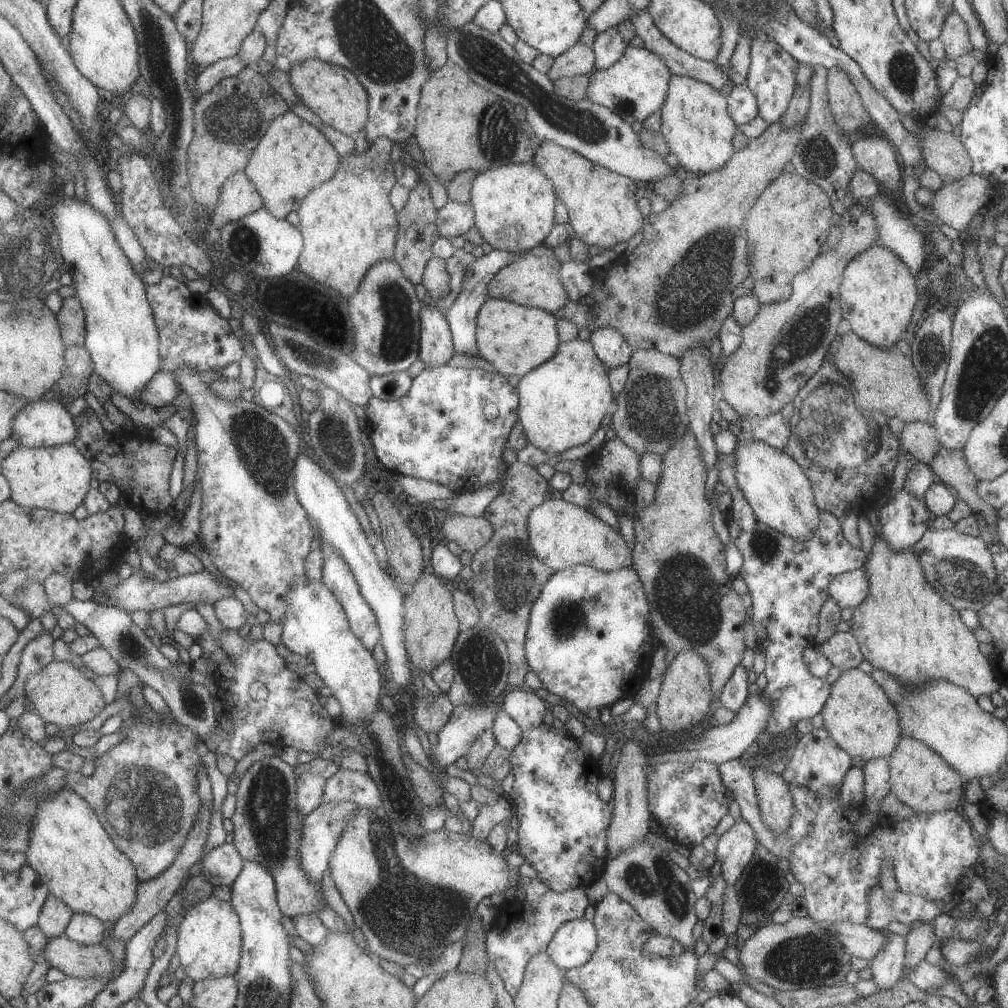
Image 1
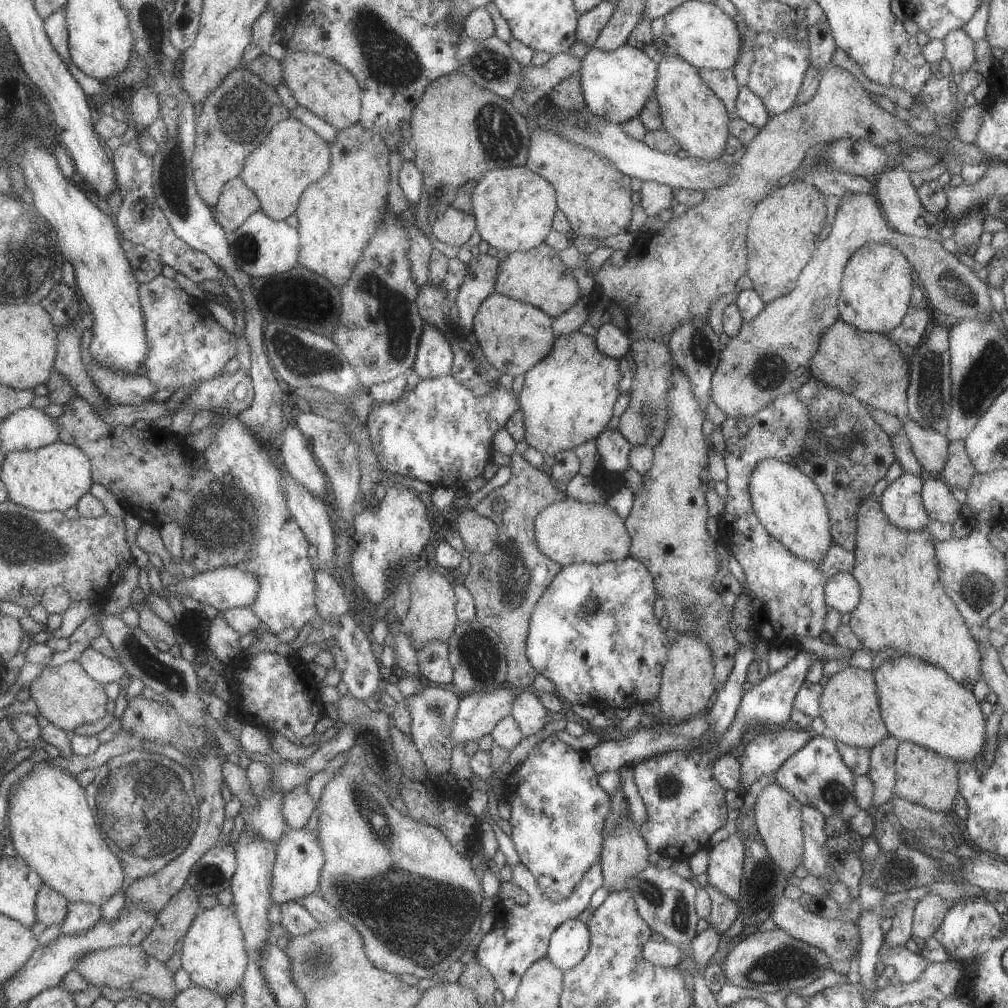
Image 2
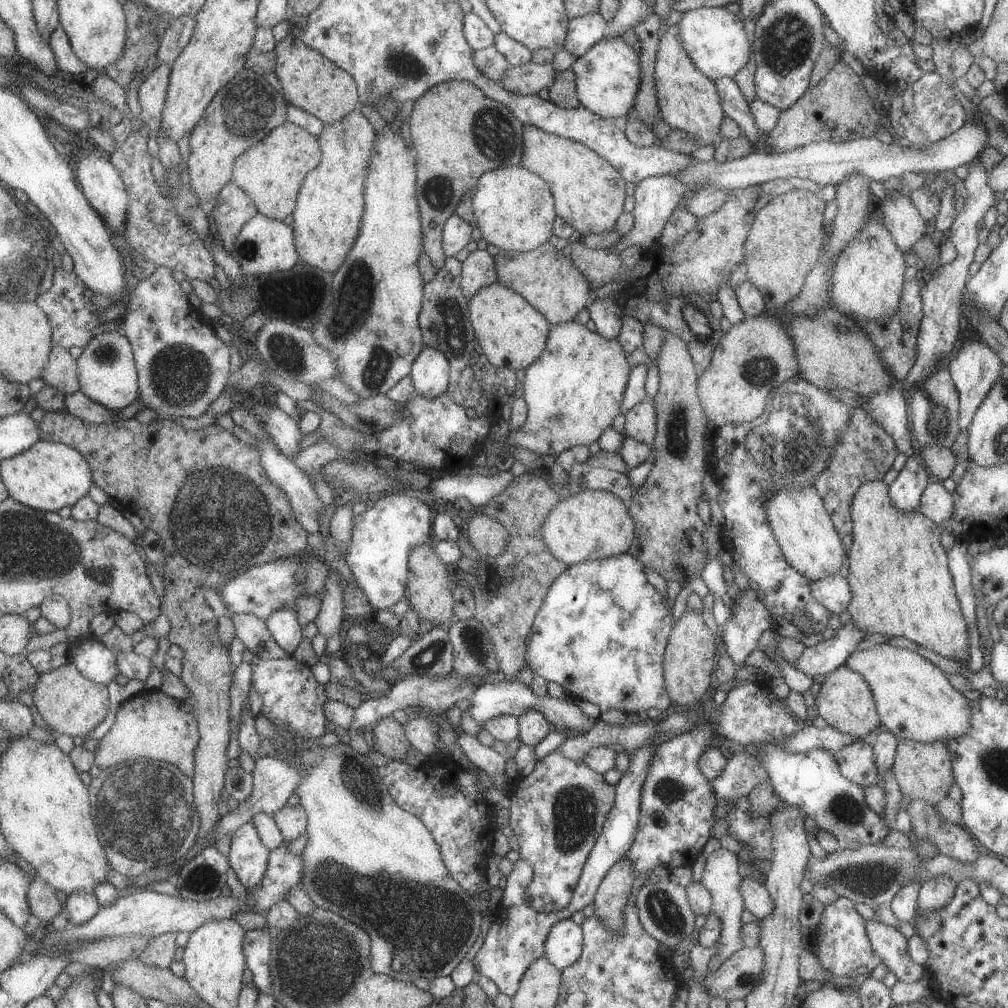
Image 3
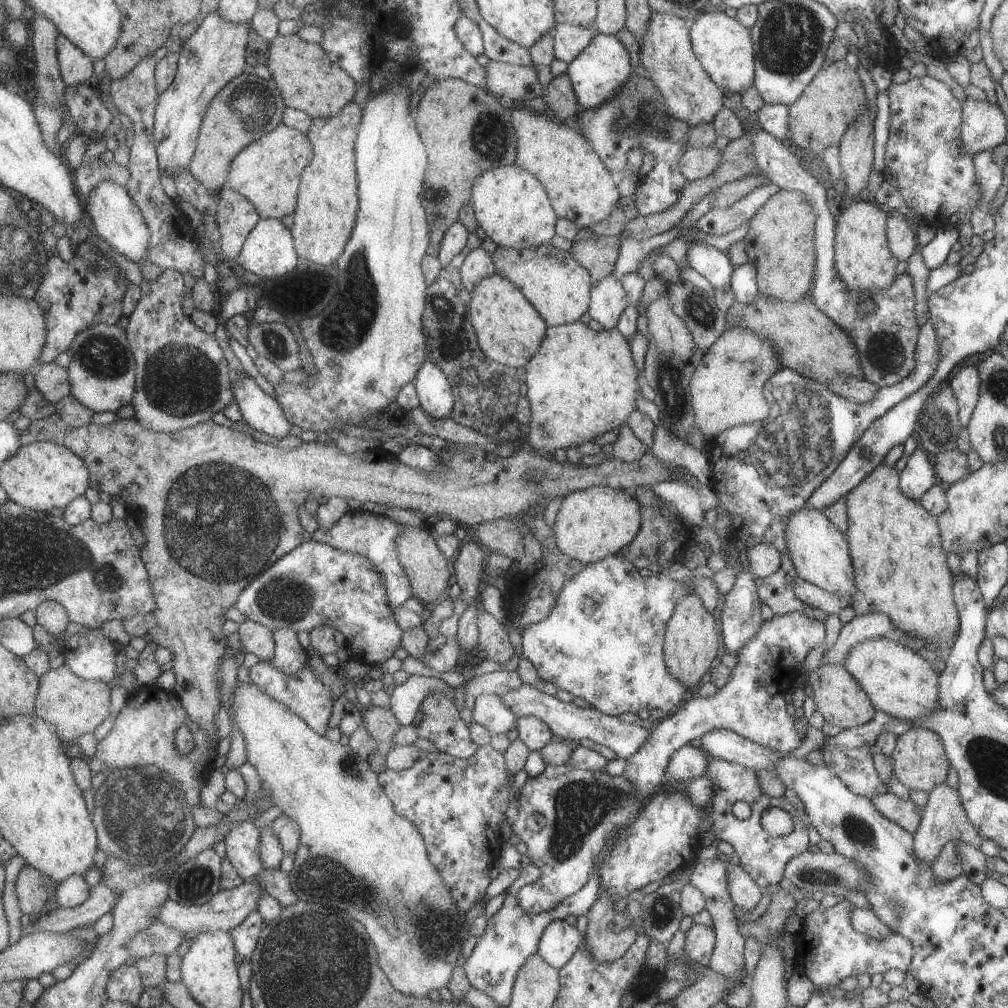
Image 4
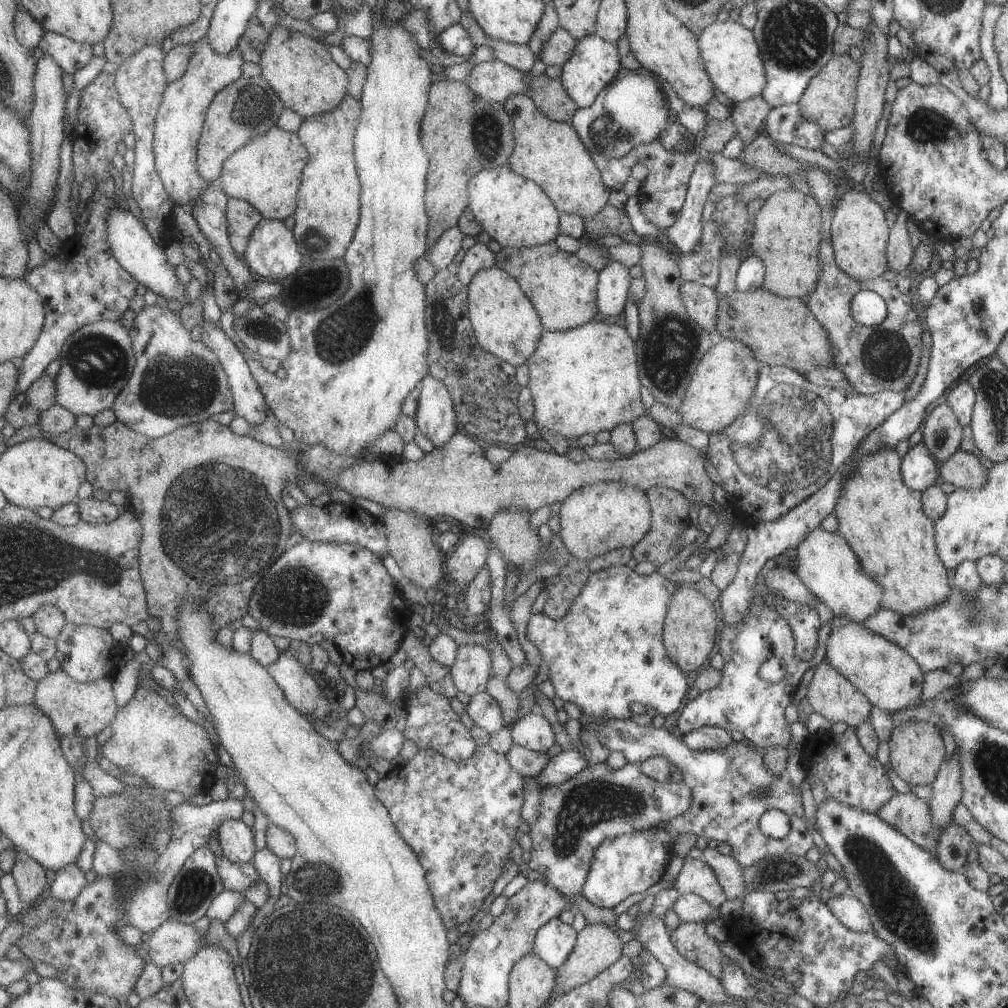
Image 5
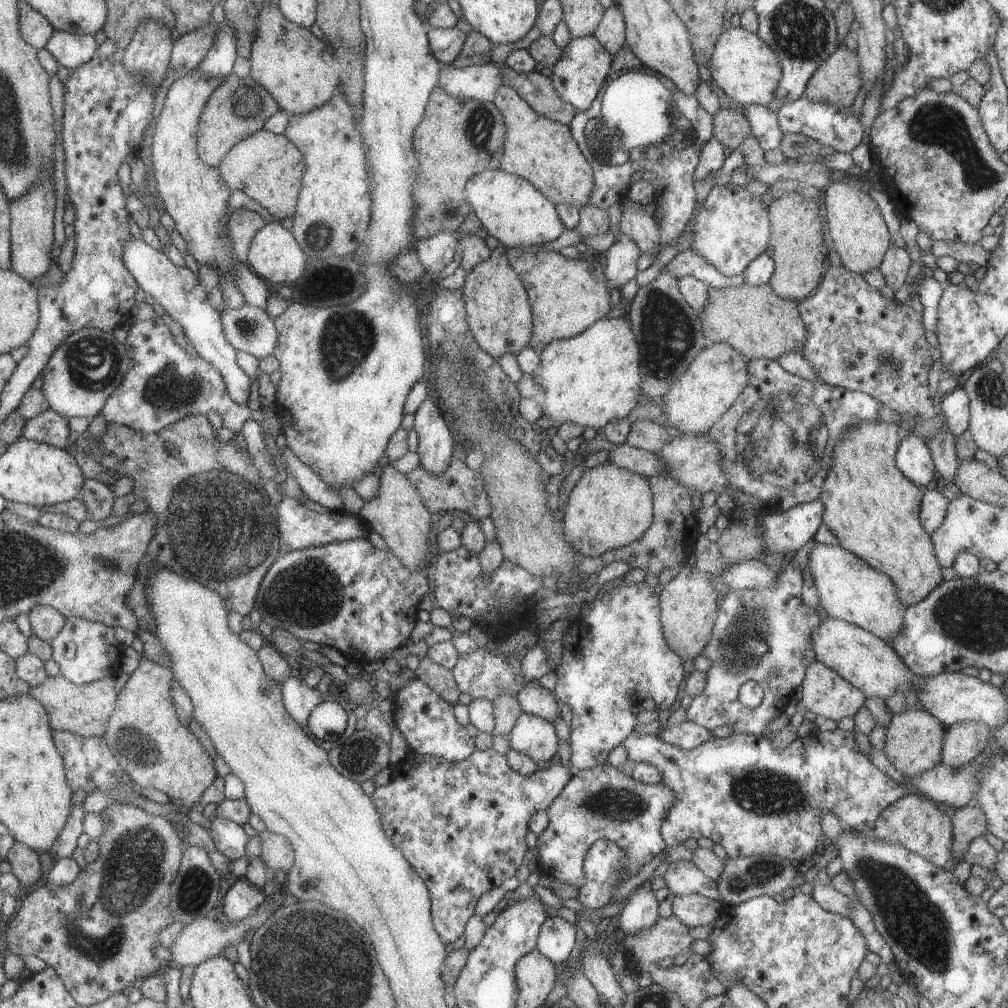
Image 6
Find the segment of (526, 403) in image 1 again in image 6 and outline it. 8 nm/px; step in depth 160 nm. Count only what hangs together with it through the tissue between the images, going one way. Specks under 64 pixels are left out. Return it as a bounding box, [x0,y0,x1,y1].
[533,315,641,428]

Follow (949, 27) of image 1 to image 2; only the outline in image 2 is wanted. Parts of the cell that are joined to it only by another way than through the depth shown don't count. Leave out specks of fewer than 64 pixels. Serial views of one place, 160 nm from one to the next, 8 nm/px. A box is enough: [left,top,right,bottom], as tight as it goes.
[942,28,974,73]

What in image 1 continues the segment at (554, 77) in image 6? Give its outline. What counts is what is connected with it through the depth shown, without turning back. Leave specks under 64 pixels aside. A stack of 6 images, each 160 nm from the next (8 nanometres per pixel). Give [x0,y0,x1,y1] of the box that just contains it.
[586,45,671,125]

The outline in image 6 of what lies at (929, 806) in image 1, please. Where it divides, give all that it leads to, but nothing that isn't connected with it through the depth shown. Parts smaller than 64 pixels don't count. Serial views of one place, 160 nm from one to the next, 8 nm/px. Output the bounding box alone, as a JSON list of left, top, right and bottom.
[882,708,945,778]

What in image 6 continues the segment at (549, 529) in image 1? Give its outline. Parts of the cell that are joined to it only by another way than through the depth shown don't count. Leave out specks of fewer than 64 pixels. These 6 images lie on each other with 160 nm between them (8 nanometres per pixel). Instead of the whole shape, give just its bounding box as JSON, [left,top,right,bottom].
[562,461,652,559]

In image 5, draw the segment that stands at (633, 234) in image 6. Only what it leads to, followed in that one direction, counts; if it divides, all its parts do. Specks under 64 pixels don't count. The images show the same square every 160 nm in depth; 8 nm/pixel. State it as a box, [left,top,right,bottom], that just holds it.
[634,241,712,412]

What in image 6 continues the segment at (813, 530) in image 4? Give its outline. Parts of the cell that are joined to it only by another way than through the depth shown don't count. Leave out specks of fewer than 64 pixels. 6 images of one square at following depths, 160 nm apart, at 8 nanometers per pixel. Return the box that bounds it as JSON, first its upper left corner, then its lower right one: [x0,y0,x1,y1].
[807,542,903,643]

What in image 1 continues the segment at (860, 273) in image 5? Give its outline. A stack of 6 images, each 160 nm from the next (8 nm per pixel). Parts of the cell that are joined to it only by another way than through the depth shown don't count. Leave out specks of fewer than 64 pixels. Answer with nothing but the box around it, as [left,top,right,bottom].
[839,246,918,348]

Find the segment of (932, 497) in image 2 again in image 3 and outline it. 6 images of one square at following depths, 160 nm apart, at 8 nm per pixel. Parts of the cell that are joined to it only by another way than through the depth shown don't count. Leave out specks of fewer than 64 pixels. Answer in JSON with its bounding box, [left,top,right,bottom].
[918,482,953,525]

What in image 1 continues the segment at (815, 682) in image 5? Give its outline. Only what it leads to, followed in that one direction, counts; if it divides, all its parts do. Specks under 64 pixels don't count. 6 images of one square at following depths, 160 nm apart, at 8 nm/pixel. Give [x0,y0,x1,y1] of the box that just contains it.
[820,667,902,762]

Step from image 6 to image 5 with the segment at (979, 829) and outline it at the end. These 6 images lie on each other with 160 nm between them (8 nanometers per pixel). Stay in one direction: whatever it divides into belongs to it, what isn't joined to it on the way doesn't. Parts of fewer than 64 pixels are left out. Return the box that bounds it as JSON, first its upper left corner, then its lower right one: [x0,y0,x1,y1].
[935,822,972,873]

